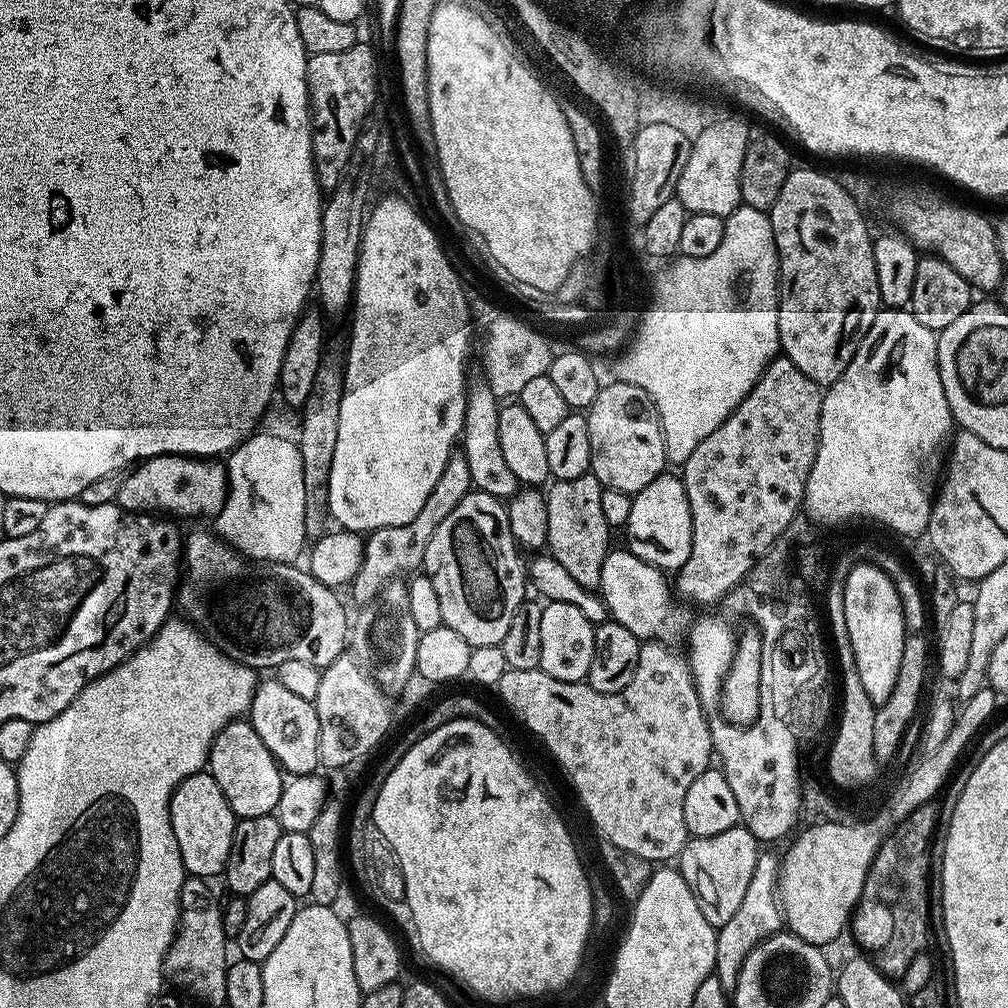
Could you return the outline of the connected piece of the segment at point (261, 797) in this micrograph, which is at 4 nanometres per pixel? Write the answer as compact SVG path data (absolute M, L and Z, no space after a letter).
M247 719L234 720L220 731L212 743L206 768L214 782L218 782L222 794L226 794L226 802L230 802L230 810L237 818L258 818L275 813L286 780L280 765Z

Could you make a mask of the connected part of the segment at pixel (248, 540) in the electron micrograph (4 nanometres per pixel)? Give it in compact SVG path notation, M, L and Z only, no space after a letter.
M257 430L227 453L226 467L230 491L223 513L215 517L215 531L253 562L299 561L300 551L302 556L306 548L306 490L302 486L299 443L276 432Z

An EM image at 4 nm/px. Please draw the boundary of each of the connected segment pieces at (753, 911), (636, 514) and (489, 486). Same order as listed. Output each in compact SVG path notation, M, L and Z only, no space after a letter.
M761 851L756 858L754 874L750 878L750 886L746 886L746 894L742 898L742 906L730 922L720 927L716 934L716 967L714 975L722 982L722 986L729 994L736 991L738 974L742 970L742 962L750 954L754 946L761 944L767 936L781 931L782 913L776 895L778 879L778 860L770 853Z
M661 474L650 482L650 486L632 496L630 518L626 525L628 532L627 551L642 562L675 573L690 558L692 545L692 515L690 502L686 498L686 486L679 475Z
M483 379L471 381L467 392L462 452L467 458L472 484L477 491L488 493L499 500L509 500L519 492L520 483L511 473L510 466L503 460L502 446L499 445L498 439L499 413L498 397L490 390L487 381Z

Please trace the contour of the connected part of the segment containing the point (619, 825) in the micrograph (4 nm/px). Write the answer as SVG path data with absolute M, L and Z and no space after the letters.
M664 642L641 643L638 654L638 670L634 670L634 678L630 678L630 682L626 682L626 686L614 694L602 694L598 690L594 690L587 682L571 684L570 682L562 682L558 678L550 678L550 674L540 671L539 668L534 670L509 668L507 672L502 674L498 685L498 693L500 692L501 698L504 699L505 706L552 751L553 758L560 763L561 770L568 775L568 780L572 783L572 788L576 791L581 806L588 811L593 826L604 835L603 839L614 845L615 848L620 848L623 852L629 852L649 862L675 861L683 852L684 847L688 845L690 837L686 826L686 810L684 809L686 794L690 791L694 778L698 778L698 774L705 772L714 760L710 721L704 716L702 706L699 705L696 682L693 679L689 661L684 656L680 657L678 653L671 652L668 647L669 645Z

